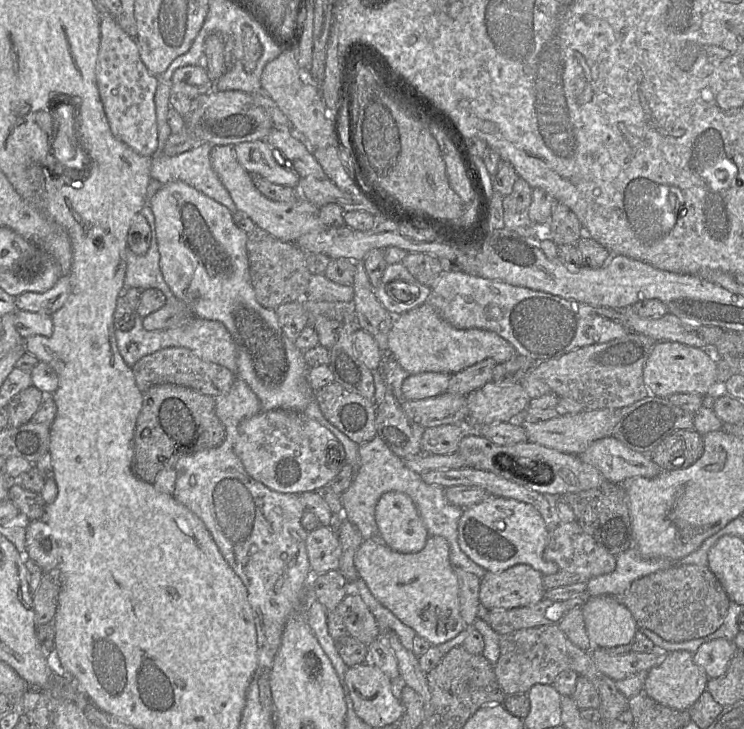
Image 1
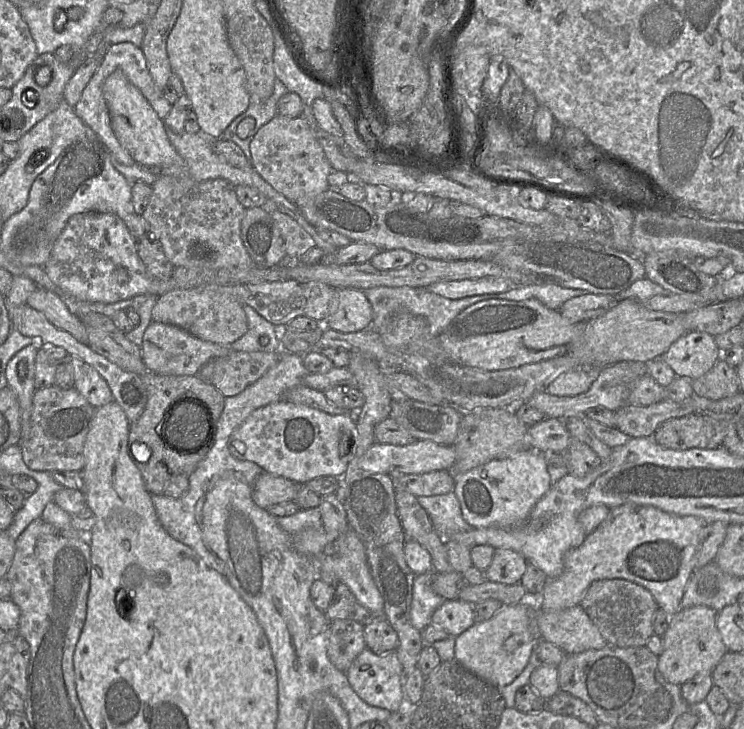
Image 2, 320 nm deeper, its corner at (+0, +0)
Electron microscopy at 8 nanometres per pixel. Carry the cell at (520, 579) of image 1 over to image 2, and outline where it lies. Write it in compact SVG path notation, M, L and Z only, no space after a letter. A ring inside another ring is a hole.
M496 548L493 559L484 571L487 581L513 585L520 582L527 560L522 554L508 548Z

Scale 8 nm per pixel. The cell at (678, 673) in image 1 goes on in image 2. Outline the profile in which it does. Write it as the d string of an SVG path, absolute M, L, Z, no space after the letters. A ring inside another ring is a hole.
M692 606L679 609L669 618L669 624L662 635L663 647L658 656L657 670L662 674L666 682L681 686L698 674L712 673L712 670L720 662L727 649L717 629L717 611L708 606Z

